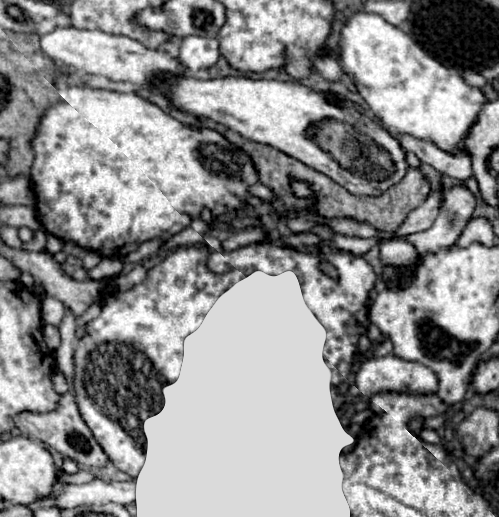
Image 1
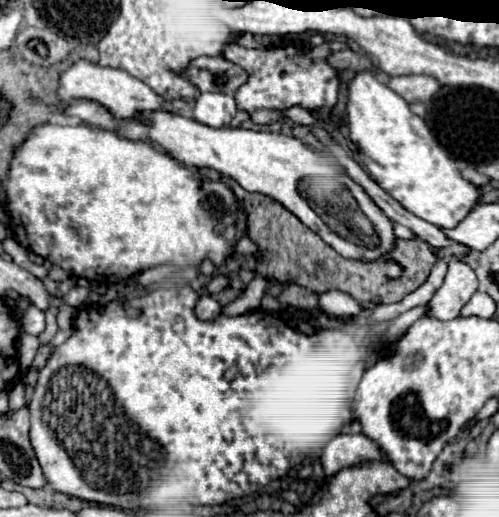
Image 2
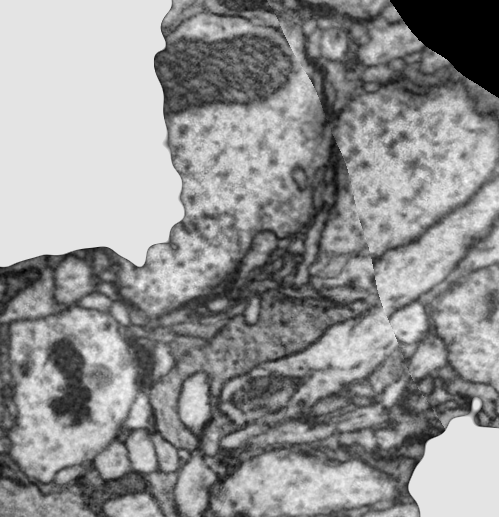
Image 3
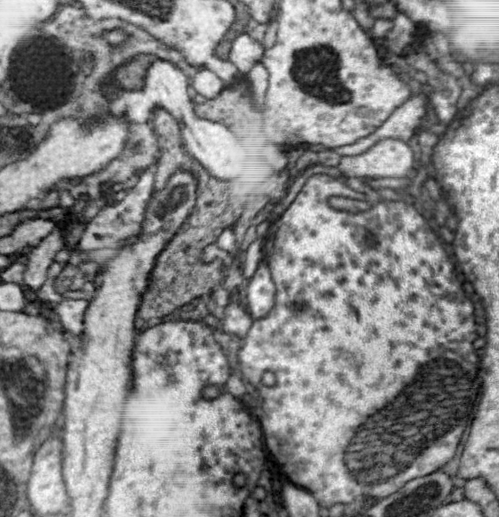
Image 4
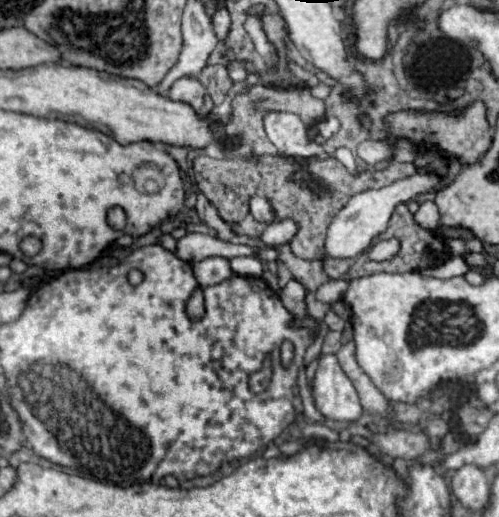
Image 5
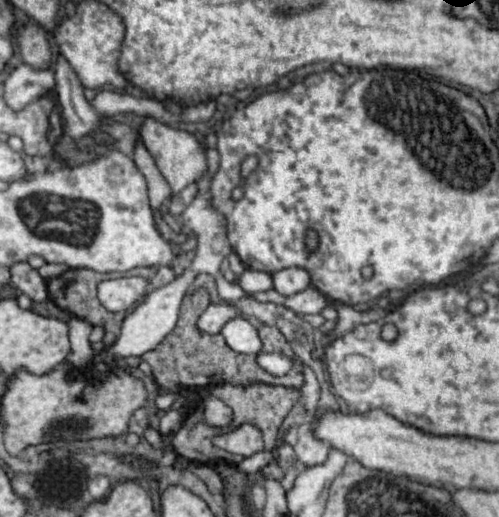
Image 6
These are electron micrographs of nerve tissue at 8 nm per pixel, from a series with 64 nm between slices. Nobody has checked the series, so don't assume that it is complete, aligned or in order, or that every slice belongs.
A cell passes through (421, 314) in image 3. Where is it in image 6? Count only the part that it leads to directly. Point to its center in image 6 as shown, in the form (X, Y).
(311, 452)

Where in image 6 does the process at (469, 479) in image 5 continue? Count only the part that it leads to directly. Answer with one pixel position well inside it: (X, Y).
(33, 43)

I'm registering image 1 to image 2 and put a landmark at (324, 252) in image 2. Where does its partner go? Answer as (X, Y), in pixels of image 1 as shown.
(331, 189)

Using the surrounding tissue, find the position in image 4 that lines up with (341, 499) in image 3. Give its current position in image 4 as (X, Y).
(28, 159)

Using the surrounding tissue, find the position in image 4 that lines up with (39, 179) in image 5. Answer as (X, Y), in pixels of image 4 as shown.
(176, 472)

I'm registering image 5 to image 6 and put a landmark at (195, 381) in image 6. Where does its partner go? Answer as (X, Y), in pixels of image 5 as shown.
(307, 164)

